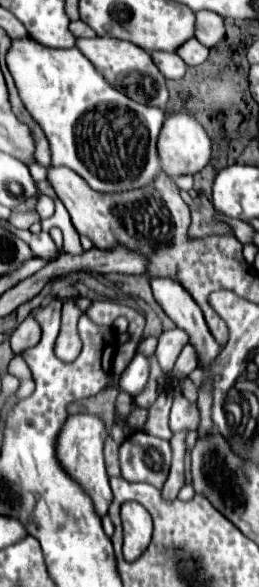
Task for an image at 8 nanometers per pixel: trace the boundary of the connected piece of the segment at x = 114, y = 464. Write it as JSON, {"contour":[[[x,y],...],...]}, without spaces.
{"contour":[[[108,436],[104,442],[104,462],[106,462],[106,472],[108,476],[120,476],[120,466],[118,466],[118,444]]]}

